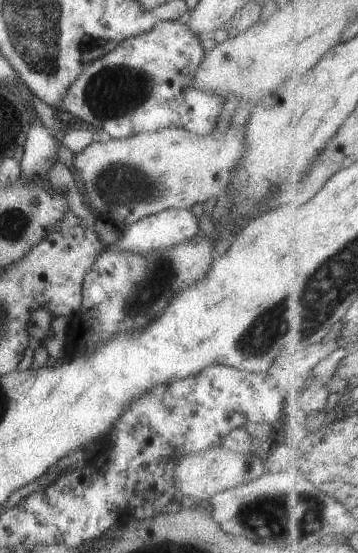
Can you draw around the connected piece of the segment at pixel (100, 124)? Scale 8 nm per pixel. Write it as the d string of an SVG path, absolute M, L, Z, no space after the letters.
M182 20L156 23L152 29L122 41L111 51L87 64L68 85L54 111L66 113L67 117L76 117L93 129L101 129L110 138L126 138L165 128L181 128L197 135L207 135L215 129L216 117L220 115L226 98L190 87L192 73L204 55L200 41L201 38L192 33Z

